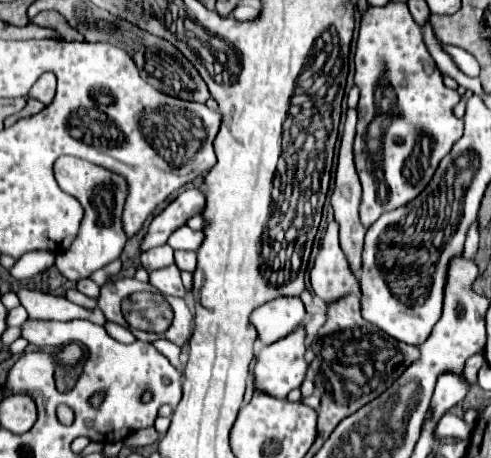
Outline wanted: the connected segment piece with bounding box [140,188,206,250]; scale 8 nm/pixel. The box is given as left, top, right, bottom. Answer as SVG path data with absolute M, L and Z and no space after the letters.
M188 188L180 192L160 214L156 214L148 226L148 232L140 244L140 250L148 250L154 246L166 244L170 232L174 232L178 226L186 224L190 216L196 216L202 212L206 204L204 192L196 188Z

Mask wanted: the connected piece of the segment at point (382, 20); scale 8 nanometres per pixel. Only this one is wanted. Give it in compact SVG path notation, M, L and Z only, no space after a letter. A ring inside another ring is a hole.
M404 2L370 6L364 12L354 60L354 82L360 88L354 164L364 190L358 212L364 224L374 224L382 212L408 204L410 198L416 198L426 188L438 162L462 136L464 124L452 114L460 94L444 86L442 74L422 42L422 30ZM374 120L382 122L382 156L378 164L370 158L364 138ZM380 176L384 176L386 184L382 184Z

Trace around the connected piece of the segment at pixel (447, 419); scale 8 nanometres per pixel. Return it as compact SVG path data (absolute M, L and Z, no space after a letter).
M444 414L434 430L434 438L458 438L458 440L470 440L470 428L464 422L464 418L458 418L454 414Z

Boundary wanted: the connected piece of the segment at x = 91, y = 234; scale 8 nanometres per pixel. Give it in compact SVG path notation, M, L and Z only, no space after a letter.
M60 156L54 162L54 178L58 186L74 196L82 208L84 208L84 218L78 228L78 236L74 238L74 244L56 256L56 268L72 282L78 282L82 278L88 278L94 270L104 268L112 260L116 260L126 244L126 234L122 232L122 210L124 210L124 200L128 192L126 180L122 176L90 164L86 160L78 160L72 156Z

